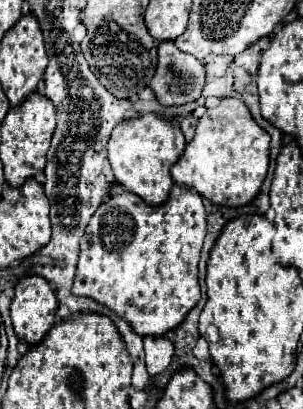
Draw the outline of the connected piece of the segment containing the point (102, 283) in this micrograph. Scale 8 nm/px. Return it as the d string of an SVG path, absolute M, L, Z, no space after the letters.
M174 184L168 200L162 206L150 206L140 196L124 190L116 196L106 196L90 218L80 240L80 260L72 286L74 296L92 298L118 316L126 318L132 330L140 336L162 336L178 326L200 300L198 260L206 236L206 210L202 198L192 188Z

